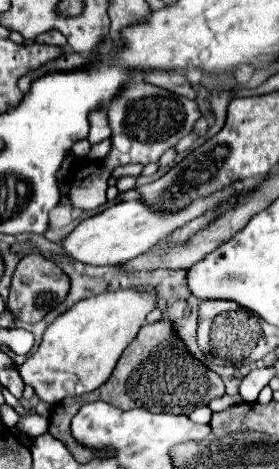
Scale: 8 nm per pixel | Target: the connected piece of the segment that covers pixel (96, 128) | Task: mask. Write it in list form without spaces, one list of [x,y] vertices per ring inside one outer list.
[[[93,114],[91,116],[91,132],[89,132],[89,136],[87,136],[87,140],[91,142],[91,144],[99,144],[101,140],[105,140],[105,138],[109,138],[111,136],[111,128],[109,128],[109,124],[107,124],[107,114]]]

